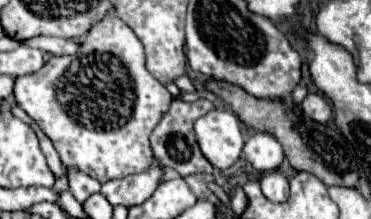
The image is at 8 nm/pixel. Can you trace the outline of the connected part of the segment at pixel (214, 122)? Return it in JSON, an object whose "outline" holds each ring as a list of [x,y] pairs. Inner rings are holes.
{"outline":[[[211,109],[195,121],[197,143],[207,161],[217,169],[231,167],[243,149],[237,115],[229,109]]]}

